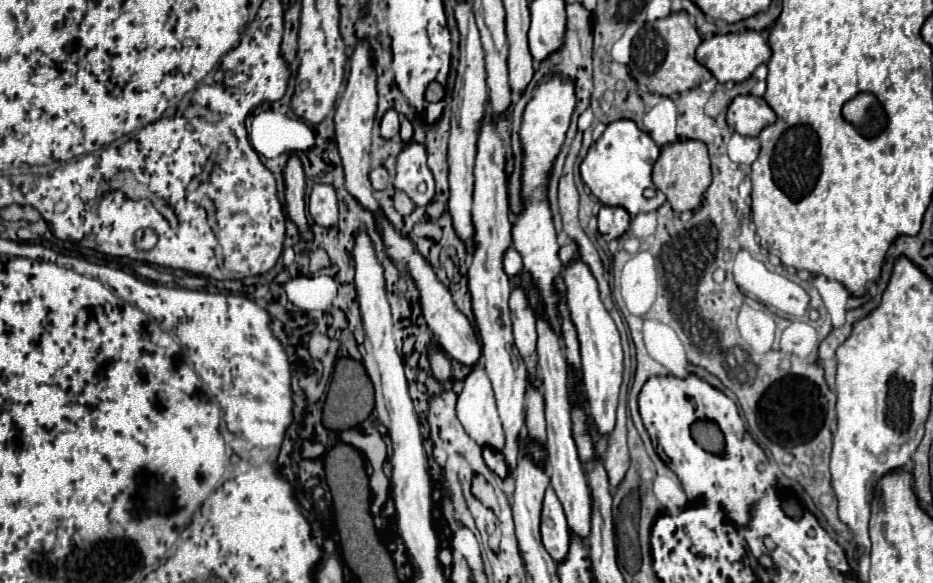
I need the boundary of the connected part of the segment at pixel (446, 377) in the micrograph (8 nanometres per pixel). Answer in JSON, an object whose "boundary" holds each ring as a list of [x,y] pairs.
{"boundary":[[[429,345],[429,365],[431,365],[431,373],[433,377],[439,381],[439,383],[445,383],[445,381],[451,381],[453,379],[453,369],[451,369],[451,361],[447,359],[447,355],[435,347],[435,345]]]}

